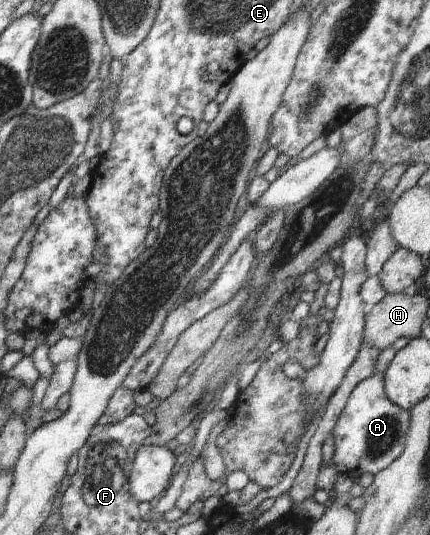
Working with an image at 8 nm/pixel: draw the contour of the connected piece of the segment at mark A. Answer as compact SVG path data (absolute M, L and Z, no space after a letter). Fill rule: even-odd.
M375 373L354 387L340 415L334 435L334 457L339 474L355 479L366 473L376 476L387 469L404 451L406 435L410 428L411 414L397 407L388 399L384 389L384 374Z

